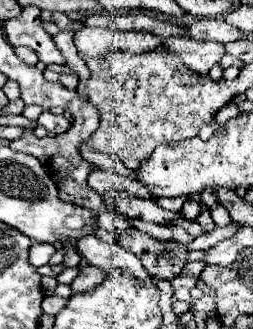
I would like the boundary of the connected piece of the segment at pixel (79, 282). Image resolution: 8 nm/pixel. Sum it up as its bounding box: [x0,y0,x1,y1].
[70,264,104,294]

